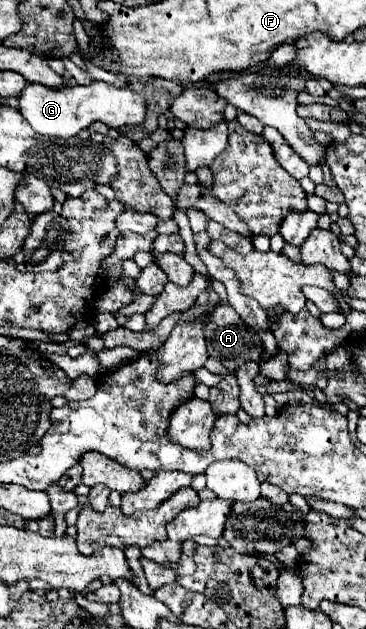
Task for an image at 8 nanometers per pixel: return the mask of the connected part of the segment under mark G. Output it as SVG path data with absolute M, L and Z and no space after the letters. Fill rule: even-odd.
M92 82L90 86L68 86L60 90L52 90L42 84L28 84L18 96L18 112L38 134L52 138L74 138L96 120L110 128L140 124L144 120L144 106L146 100L142 96L128 88L120 90L106 82Z

